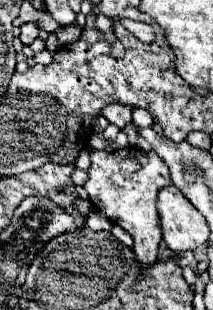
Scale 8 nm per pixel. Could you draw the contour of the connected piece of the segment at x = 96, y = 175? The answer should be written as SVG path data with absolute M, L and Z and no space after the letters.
M134 146L116 150L112 154L102 150L92 150L90 158L92 158L92 166L88 170L88 182L84 188L90 194L92 206L102 214L106 214L112 224L118 224L132 234L134 252L142 264L154 262L158 254L158 244L162 240L156 198L162 188L170 186L167 165L162 158L158 158L158 154L154 154L154 150L142 152Z

